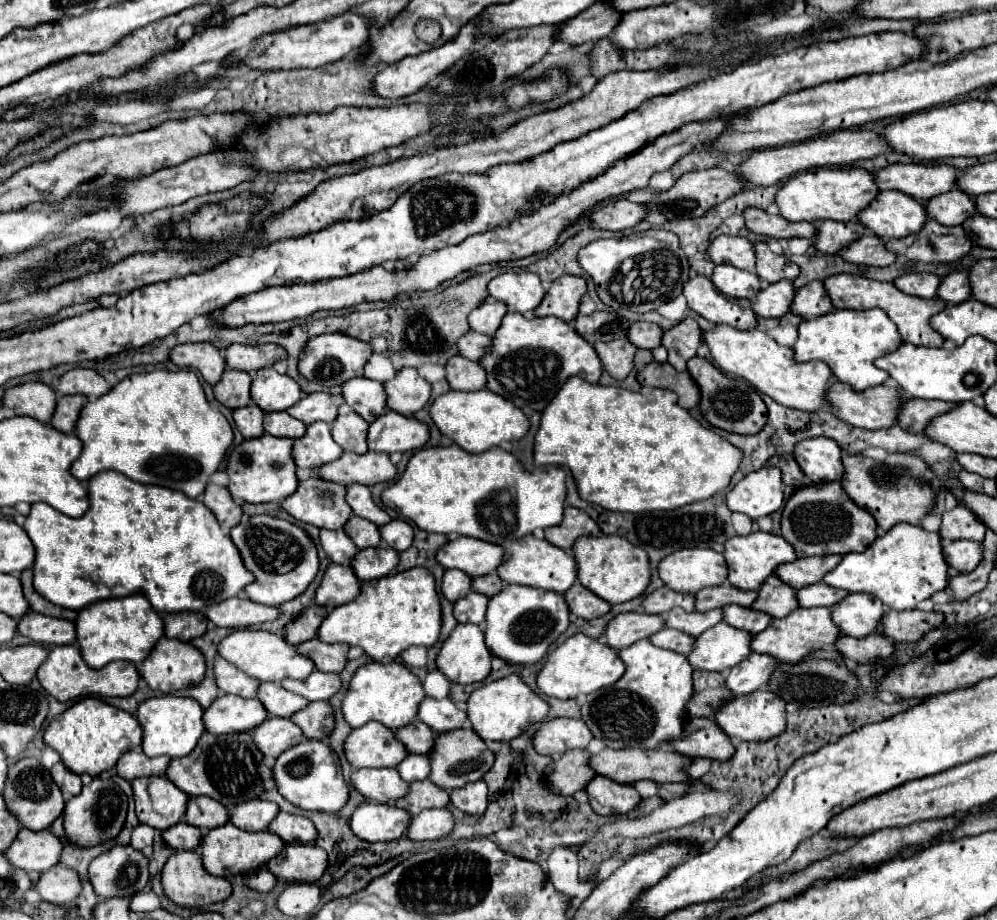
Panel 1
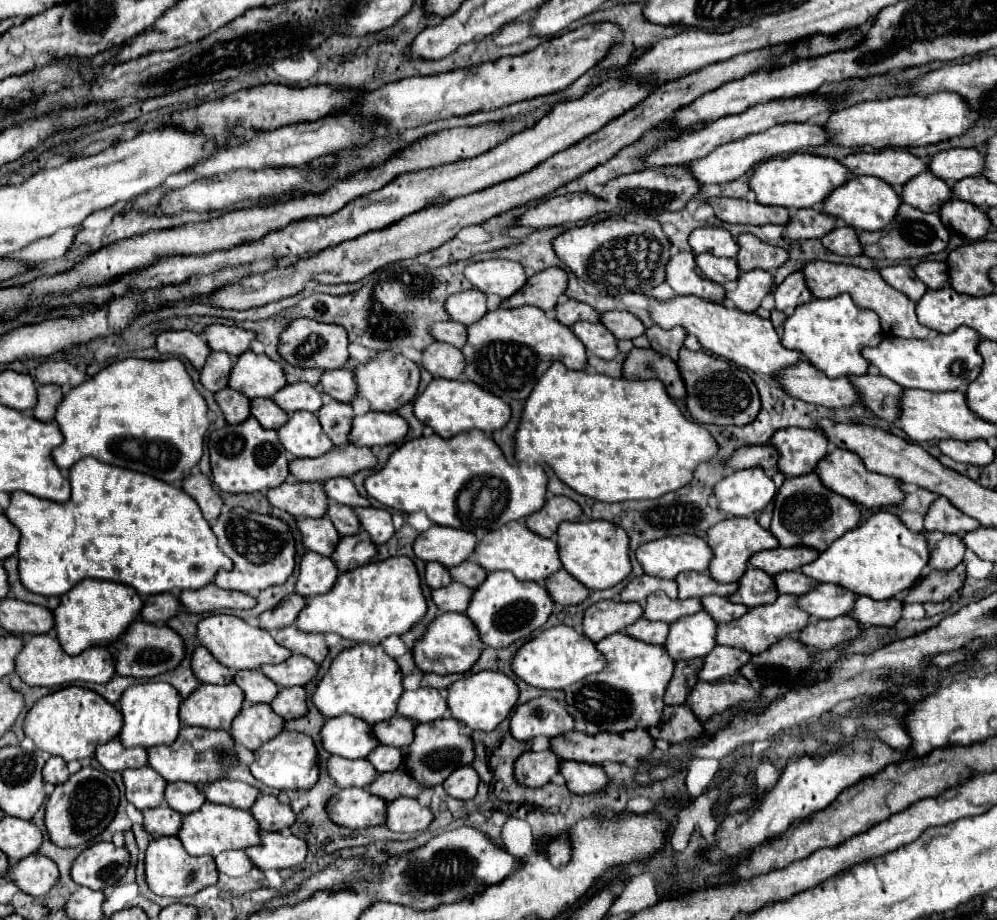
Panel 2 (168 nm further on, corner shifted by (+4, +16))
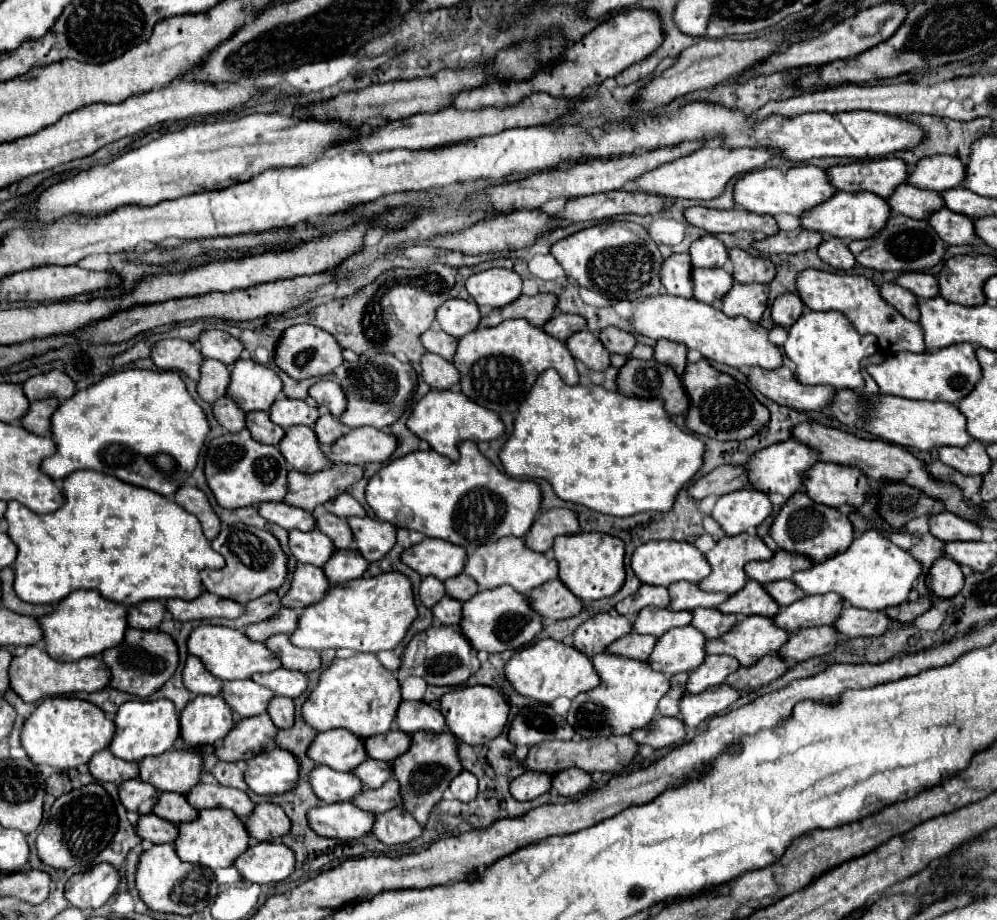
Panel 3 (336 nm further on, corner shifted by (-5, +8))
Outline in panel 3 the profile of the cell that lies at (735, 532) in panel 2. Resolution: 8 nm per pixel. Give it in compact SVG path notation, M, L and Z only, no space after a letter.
M744 534L722 538L716 546L706 552L706 558L712 566L712 574L704 578L698 586L706 592L738 592L732 588L744 588L746 572L744 566L752 560L768 560L774 552L764 544L758 534Z

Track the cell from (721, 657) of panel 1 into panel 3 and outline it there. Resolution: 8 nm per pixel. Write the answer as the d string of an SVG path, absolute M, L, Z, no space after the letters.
M692 624L672 628L658 638L648 662L654 670L664 672L666 676L678 672L694 672L706 658L704 644L706 636L700 636Z

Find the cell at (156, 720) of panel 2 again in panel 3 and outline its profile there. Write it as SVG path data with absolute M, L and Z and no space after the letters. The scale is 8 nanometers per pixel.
M166 698L160 700L130 700L122 704L114 718L116 734L110 744L110 752L124 760L140 762L146 756L156 756L170 750L180 736L180 716L174 704Z

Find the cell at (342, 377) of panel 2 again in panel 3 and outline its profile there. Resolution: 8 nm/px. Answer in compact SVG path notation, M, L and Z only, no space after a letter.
M320 380L316 382L310 390L308 390L310 398L314 398L318 404L328 406L328 410L334 416L342 416L344 408L346 408L346 400L344 400L344 390L340 388L338 382L332 380Z

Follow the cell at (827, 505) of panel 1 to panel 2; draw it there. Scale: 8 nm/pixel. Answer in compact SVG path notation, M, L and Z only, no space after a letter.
M811 472L807 476L785 478L783 486L775 496L775 510L773 510L773 520L769 530L779 540L779 546L783 548L809 546L823 552L845 532L857 528L859 522L861 522L861 514L857 506L851 500L843 500L843 496L835 496L827 488L823 488L815 472Z

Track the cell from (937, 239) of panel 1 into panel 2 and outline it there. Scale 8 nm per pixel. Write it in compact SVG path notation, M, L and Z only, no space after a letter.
M907 204L899 206L895 218L883 230L859 232L859 244L863 248L863 254L869 258L889 258L889 260L923 258L945 250L947 242L949 242L949 228L941 224L937 214L927 214L917 208L909 208Z

